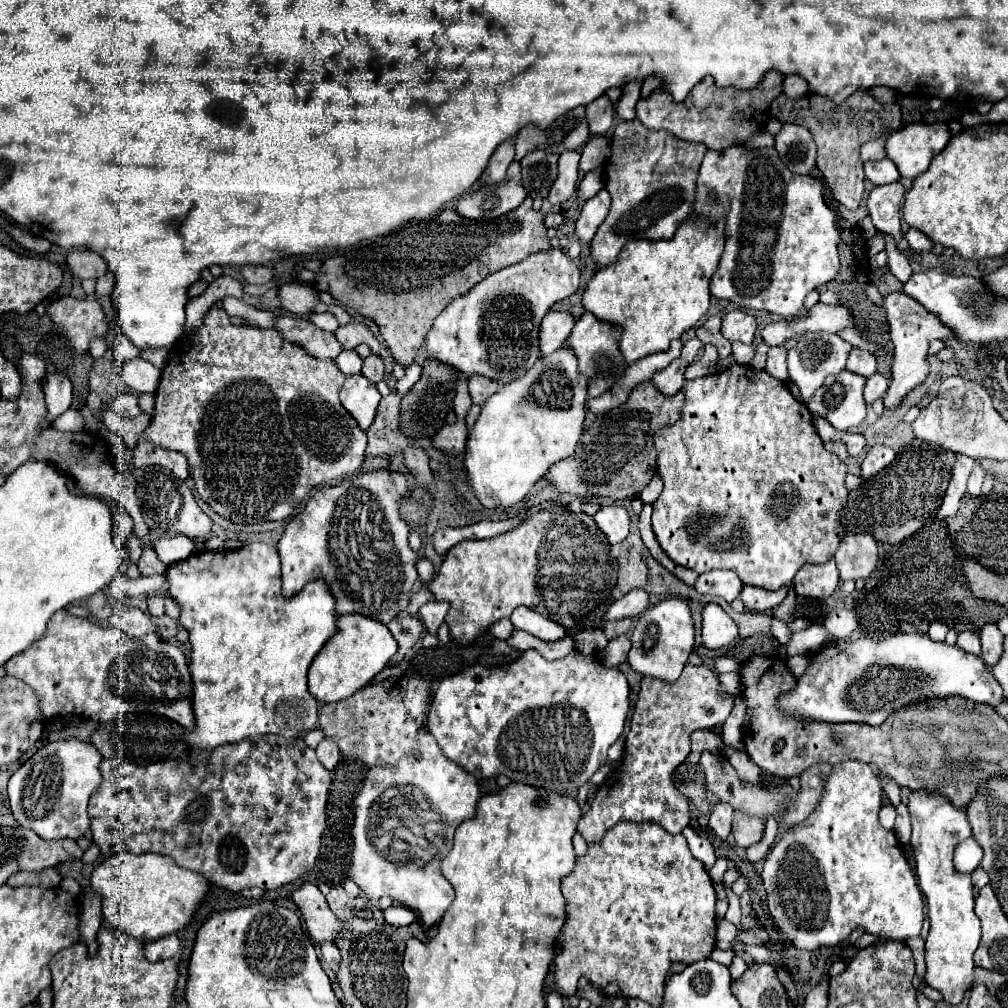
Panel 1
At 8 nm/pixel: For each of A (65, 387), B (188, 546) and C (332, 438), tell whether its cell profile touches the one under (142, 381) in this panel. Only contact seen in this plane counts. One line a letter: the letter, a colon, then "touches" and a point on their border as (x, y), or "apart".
A: apart
B: apart
C: touches (159, 380)

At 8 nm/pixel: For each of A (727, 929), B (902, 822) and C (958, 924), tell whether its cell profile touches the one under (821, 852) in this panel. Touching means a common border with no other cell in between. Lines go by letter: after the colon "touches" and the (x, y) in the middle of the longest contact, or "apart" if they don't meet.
A: apart
B: touches (897, 838)
C: touches (919, 890)

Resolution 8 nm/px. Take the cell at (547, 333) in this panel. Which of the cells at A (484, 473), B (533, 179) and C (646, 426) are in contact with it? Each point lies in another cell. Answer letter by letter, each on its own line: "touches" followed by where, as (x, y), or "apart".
A: touches (552, 352)
B: apart
C: apart

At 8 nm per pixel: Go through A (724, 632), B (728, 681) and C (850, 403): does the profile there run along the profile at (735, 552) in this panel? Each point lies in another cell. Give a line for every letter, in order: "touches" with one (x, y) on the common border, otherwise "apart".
A: apart
B: apart
C: touches (808, 408)

